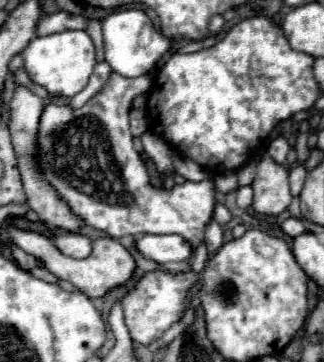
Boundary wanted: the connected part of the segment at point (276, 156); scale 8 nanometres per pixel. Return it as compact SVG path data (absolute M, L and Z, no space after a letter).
M276 137L276 139L268 145L268 155L270 155L276 163L280 163L280 165L286 163L288 151L290 151L290 145L288 145L288 141L286 141L284 137Z

